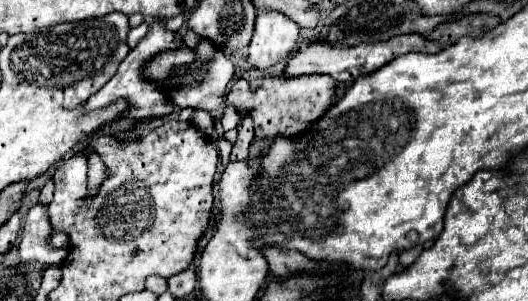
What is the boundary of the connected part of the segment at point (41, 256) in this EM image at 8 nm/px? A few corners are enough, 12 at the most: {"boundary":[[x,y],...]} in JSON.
{"boundary":[[29,208],[19,266],[61,264],[67,248],[49,248],[49,208]]}

